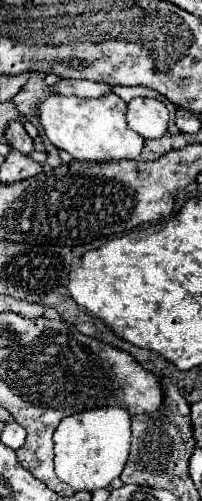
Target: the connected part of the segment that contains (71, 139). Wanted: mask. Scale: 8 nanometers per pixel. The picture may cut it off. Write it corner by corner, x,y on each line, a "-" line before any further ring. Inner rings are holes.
51,94
37,106
37,116
45,136
59,150
67,150
81,162
111,162
111,160
137,160
143,150
145,138
129,130
125,124
125,102
117,94
105,94
97,100
77,96

